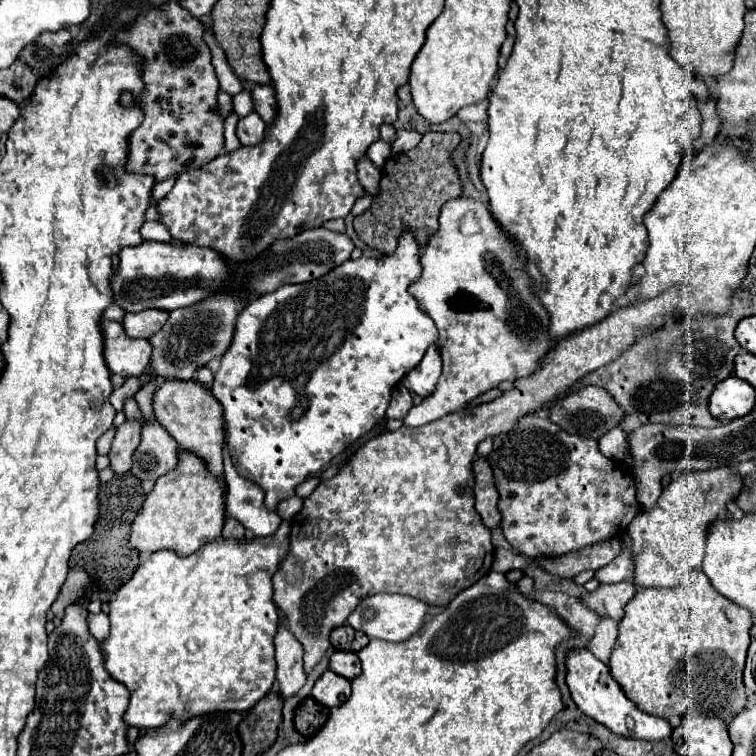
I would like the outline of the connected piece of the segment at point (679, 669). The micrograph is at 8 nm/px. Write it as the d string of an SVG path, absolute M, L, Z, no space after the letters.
M691 570L679 586L647 588L627 602L609 668L623 692L649 714L669 718L695 710L729 724L747 702L743 668L751 626L747 608L721 596L701 570Z

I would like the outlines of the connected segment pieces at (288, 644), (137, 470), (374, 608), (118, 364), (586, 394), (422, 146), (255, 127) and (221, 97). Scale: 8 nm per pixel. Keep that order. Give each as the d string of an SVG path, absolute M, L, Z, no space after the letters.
M285 616L279 618L279 630L275 634L275 660L277 660L277 690L283 698L293 696L305 684L303 648L301 642L289 632Z
M149 422L141 430L141 444L133 452L131 472L139 480L157 480L179 464L179 446L161 428L161 424Z
M375 594L375 596L367 596L361 600L361 604L351 612L349 616L349 624L355 630L363 630L369 638L379 638L379 640L387 640L387 642L403 642L409 636L413 636L429 608L433 608L431 604L425 604L423 600L417 600L413 596L405 596L405 594Z
M103 320L105 334L105 360L113 374L121 374L125 378L143 374L149 364L149 356L153 352L149 340L129 338L125 336L125 328L121 322Z
M585 386L579 392L565 394L563 398L559 398L555 402L555 406L551 408L549 418L555 424L559 424L565 432L569 432L569 434L577 434L577 436L585 436L585 438L591 438L591 440L599 440L611 428L619 426L619 422L623 420L623 410L619 408L619 404L615 404L613 396L609 396L609 392L605 388Z
M427 132L413 150L387 158L381 170L379 194L373 198L371 206L355 218L355 232L367 246L379 250L381 254L393 252L403 226L409 226L415 232L421 246L427 244L427 238L437 232L441 206L449 198L461 196L461 184L455 166L451 164L451 152L457 144L459 134Z
M251 112L245 118L239 118L237 124L237 138L241 140L243 146L257 146L261 144L263 136L265 136L265 122L261 120L261 116L257 112Z
M219 90L219 94L217 94L217 106L213 108L213 112L221 114L221 118L227 118L233 112L233 102L231 100L233 100L231 94Z

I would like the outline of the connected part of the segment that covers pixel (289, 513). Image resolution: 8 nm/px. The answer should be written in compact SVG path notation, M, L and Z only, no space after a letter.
M291 496L291 498L283 500L277 510L279 510L279 516L283 520L291 520L301 508L303 508L303 498L301 496Z

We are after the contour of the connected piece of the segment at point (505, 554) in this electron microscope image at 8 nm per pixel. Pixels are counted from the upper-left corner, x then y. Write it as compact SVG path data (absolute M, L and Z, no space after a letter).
M495 550L495 560L493 560L493 570L497 572L509 572L509 570L521 570L527 566L527 560L523 556L513 554L511 550Z

